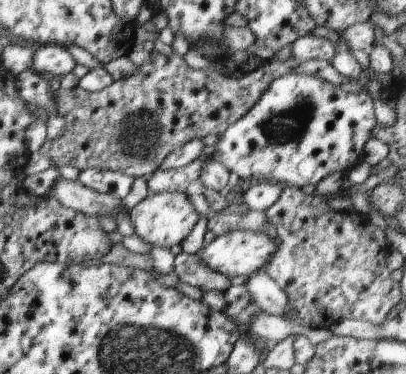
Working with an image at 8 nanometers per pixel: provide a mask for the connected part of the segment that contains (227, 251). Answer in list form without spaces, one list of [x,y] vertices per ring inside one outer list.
[[[234,230],[215,236],[198,257],[211,272],[229,279],[243,277],[262,268],[267,257],[276,251],[276,243],[262,231]]]

